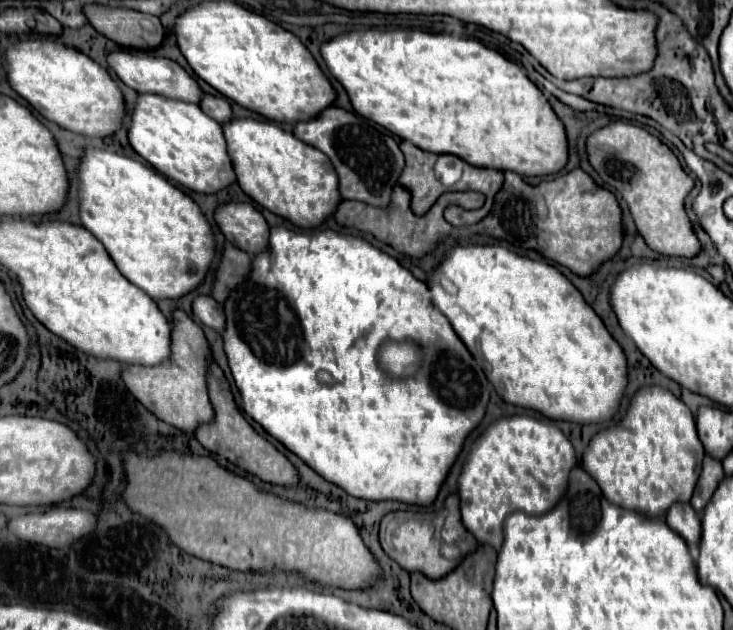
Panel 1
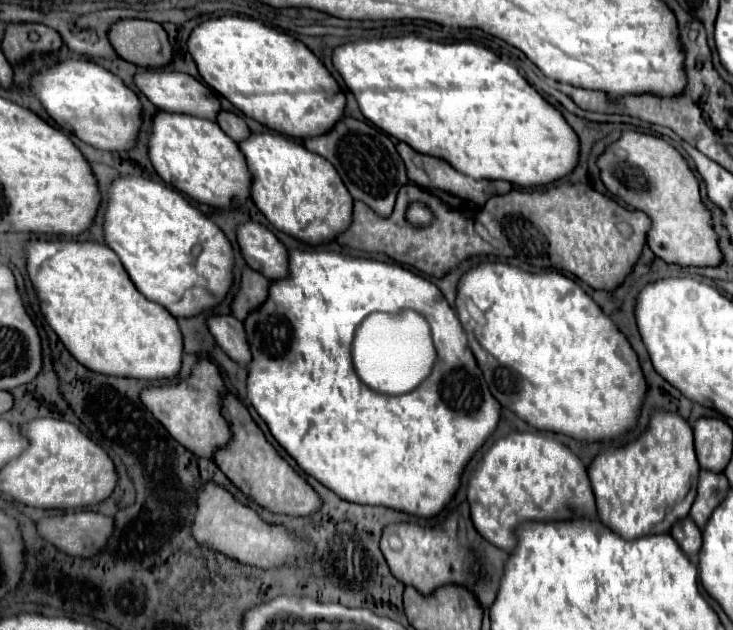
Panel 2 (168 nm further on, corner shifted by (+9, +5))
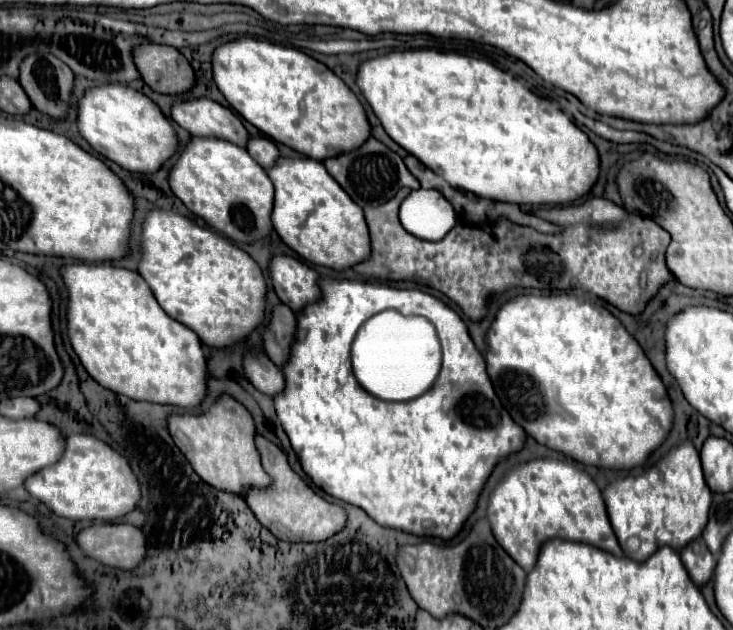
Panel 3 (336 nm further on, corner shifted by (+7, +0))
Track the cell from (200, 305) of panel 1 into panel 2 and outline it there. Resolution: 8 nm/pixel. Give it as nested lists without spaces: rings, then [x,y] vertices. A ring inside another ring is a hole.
[[[209,314],[207,326],[209,326],[209,332],[213,334],[215,342],[227,356],[231,356],[241,366],[245,366],[251,360],[249,346],[245,342],[245,330],[237,318]]]

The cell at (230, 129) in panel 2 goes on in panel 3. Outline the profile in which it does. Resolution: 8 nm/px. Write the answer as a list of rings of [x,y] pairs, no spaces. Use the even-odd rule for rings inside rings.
[[[253,137],[249,143],[247,143],[247,151],[249,155],[259,163],[263,165],[265,169],[273,167],[277,163],[277,159],[281,157],[277,145],[269,139],[269,137]]]

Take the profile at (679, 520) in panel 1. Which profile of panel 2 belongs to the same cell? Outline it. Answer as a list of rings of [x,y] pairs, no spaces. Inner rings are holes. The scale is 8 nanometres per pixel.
[[[683,518],[673,524],[671,536],[679,542],[685,554],[697,554],[701,548],[701,530],[693,524],[691,518]]]

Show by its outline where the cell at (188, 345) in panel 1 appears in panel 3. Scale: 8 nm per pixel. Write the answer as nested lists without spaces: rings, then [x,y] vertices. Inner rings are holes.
[[[223,395],[203,415],[173,415],[169,419],[169,433],[175,445],[191,463],[193,471],[211,487],[245,497],[249,489],[267,489],[271,477],[261,467],[261,457],[255,447],[255,421],[251,413],[233,397]]]

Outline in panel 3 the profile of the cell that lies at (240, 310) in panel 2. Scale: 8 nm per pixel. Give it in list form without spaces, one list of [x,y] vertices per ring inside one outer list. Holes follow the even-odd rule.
[[[287,305],[275,307],[271,323],[263,335],[263,343],[265,343],[265,351],[269,359],[273,359],[279,367],[283,367],[287,359],[291,357],[291,345],[295,341],[295,327],[297,327],[295,313]]]

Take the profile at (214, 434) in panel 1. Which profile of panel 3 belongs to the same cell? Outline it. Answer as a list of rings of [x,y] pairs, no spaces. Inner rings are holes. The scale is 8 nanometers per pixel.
[[[257,435],[257,447],[259,447],[261,463],[263,463],[265,471],[273,477],[273,485],[267,491],[257,491],[257,489],[251,491],[245,497],[245,501],[251,507],[251,511],[255,513],[255,517],[259,519],[259,523],[263,523],[263,527],[267,527],[275,537],[279,537],[283,541],[291,541],[291,543],[319,543],[323,539],[329,539],[331,535],[335,535],[335,531],[341,531],[345,527],[345,523],[347,523],[345,509],[319,497],[289,467],[287,455],[277,445],[273,445],[265,437]]]

